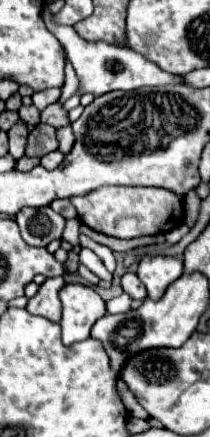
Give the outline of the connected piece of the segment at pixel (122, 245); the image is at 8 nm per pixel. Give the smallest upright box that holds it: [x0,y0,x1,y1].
[80,224,164,252]

